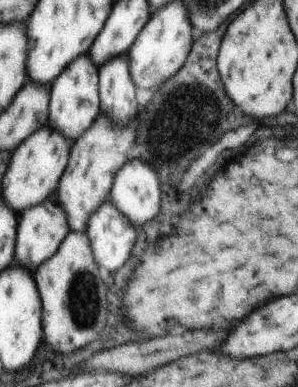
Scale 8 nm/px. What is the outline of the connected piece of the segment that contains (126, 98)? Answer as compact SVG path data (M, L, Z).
M118 54L99 68L100 112L118 126L128 124L136 116L134 80L129 69L128 54Z

